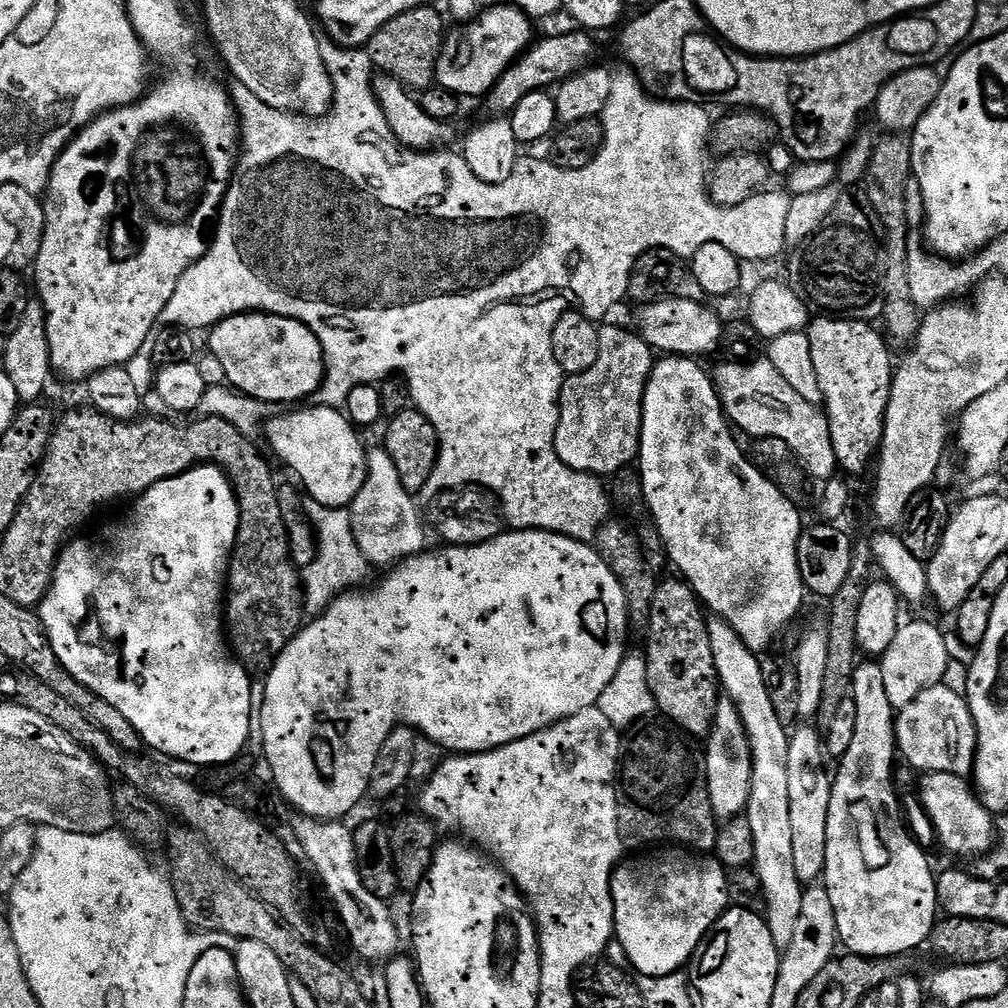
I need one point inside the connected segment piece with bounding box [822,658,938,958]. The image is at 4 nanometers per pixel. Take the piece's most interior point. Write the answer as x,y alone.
883,891

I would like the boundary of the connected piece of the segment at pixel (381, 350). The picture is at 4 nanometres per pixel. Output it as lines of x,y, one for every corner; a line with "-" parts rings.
324,38
320,42
320,53
324,55
324,65
332,83
332,106
326,116
313,118
283,112
266,106
266,102
246,90
246,86
238,83
231,85
230,99
238,113
239,147
242,149
236,170
232,173
232,185
224,195
224,205
215,221
208,252
180,274
174,294
170,294
170,302
166,302
159,323
181,330
208,330
228,316
267,312
270,316
285,316
307,324
324,351
324,381
320,383
318,393
319,403
323,407
343,409
346,398
350,398
350,390
359,384
376,384
397,374
406,381
411,403
422,414
426,414
426,418
430,418
440,439
440,459
430,474
430,482
426,482
425,493
439,494
467,486
477,486
489,493
500,492
499,507
503,519
507,523
509,520
513,529
538,528
542,532
557,532
575,540
595,541
596,531
610,516
609,489
601,477
590,472
579,472
563,464
554,446
560,413
560,391
566,379
562,366
558,366
558,358
554,358
552,345
558,318
562,318
564,312
573,310
578,310
593,322
600,322
603,316
610,315
628,296
628,283
636,259
651,248
665,248
676,256
691,258
699,248
706,246
706,242
718,242
718,246
726,246
726,250
744,262
774,259
786,248
786,214
790,214
791,199
783,191
765,190
738,206
723,208
715,204
708,195
708,156
714,120
708,117
707,107
657,98
645,92
643,84
631,70
617,71
613,75
608,104
598,117
604,128
604,142
596,157
584,168
562,170
556,168
548,158
520,158
506,182
487,184
478,179
474,170
470,170
459,151
417,150
406,148
398,142
372,92
374,69
367,51
340,48
333,40

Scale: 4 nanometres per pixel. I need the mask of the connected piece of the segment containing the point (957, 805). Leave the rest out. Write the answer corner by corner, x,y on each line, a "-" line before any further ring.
930,772
919,777
920,804
940,839
940,844
956,856
979,858
992,851
998,836
993,813
980,802
973,785
963,776

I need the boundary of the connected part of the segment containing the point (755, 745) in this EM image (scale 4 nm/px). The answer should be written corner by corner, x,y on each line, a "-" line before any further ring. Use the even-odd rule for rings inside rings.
709,619
708,633
721,689
739,710
752,747
754,778
746,815
750,830
754,830
754,867
762,882
763,915
770,926
770,934
777,948
785,950
790,946
794,929
798,926
798,914
802,911
805,889
794,870
794,837
790,831
790,782
786,782
790,732
782,726
782,722
778,722
778,714
774,714
774,705
770,703
770,694
766,694
761,657
749,650
746,642
742,642
742,638
734,634
734,630
725,620

